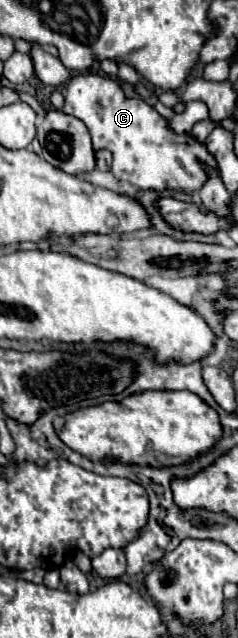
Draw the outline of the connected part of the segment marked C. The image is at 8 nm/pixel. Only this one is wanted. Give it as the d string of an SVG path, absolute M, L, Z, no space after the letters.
M97 74L71 78L61 112L85 122L93 138L93 148L111 150L110 172L115 177L124 176L139 190L181 190L185 194L193 194L207 182L207 168L217 170L217 162L213 154L207 152L205 144L195 140L191 134L175 134L169 130L167 120L161 118L145 100L127 98L117 80L101 78Z

